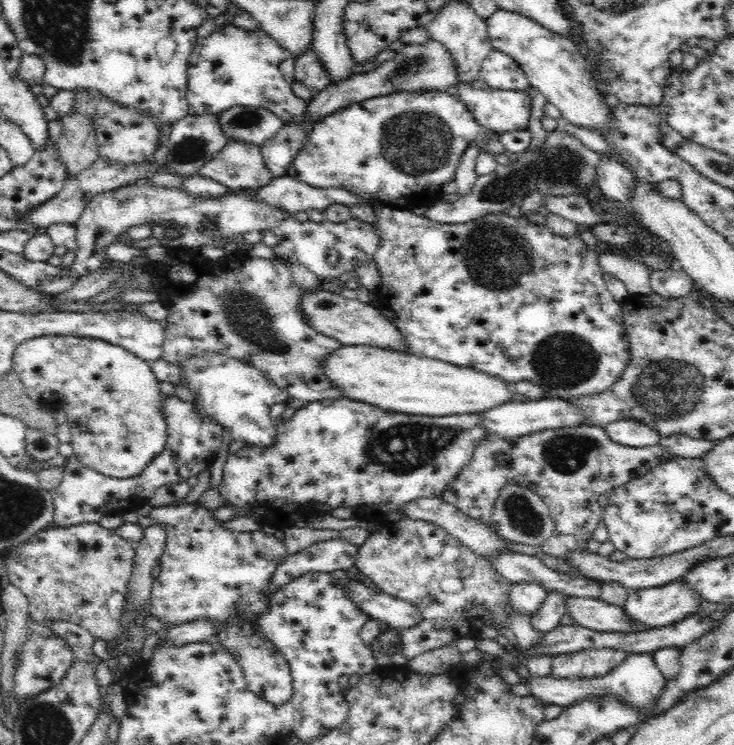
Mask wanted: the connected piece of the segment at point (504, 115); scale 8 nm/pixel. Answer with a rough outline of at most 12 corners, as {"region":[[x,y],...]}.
{"region":[[479,77],[457,85],[457,98],[484,129],[528,125],[532,99]]}

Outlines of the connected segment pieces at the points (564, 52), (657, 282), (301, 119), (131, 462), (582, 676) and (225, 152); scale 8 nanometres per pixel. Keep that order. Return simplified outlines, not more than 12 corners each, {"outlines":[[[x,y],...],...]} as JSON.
{"outlines":[[[502,8],[492,49],[568,123],[611,121],[588,59],[564,36]],[[678,266],[650,271],[651,292],[668,299],[692,293]],[[226,22],[188,60],[189,116],[234,106],[306,124],[295,56]],[[96,337],[14,349],[81,464],[132,479],[164,449],[149,363]],[[586,650],[550,657],[556,680],[606,676],[627,655]],[[228,142],[198,173],[234,191],[273,179],[261,149]]]}

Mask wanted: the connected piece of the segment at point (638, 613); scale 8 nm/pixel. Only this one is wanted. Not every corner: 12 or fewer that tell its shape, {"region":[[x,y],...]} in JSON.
{"region":[[680,580],[630,589],[627,622],[660,628],[684,620],[701,598]]}

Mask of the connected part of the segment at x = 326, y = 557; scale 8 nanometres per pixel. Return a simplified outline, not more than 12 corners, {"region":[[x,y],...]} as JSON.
{"region":[[340,538],[290,554],[274,572],[271,592],[305,572],[346,571],[358,547]]}

